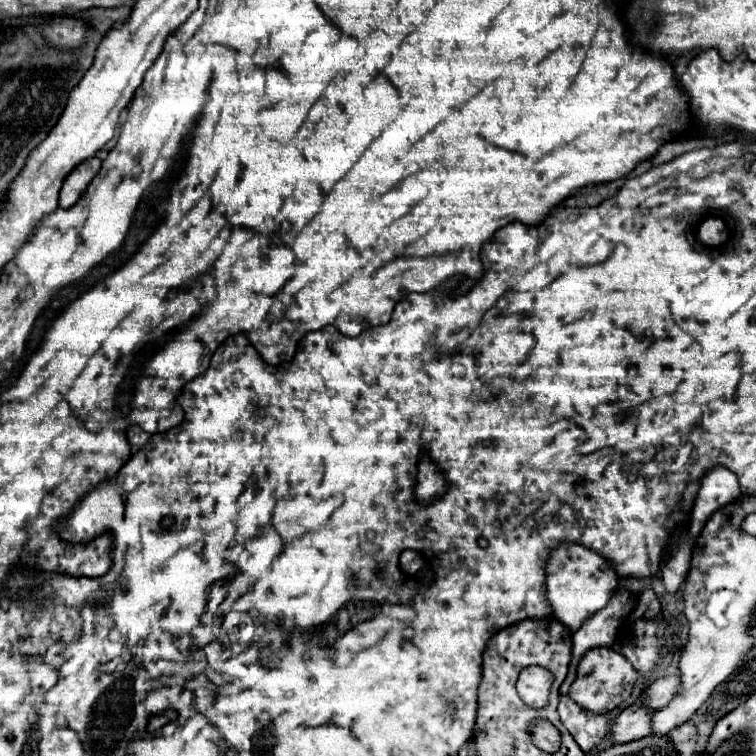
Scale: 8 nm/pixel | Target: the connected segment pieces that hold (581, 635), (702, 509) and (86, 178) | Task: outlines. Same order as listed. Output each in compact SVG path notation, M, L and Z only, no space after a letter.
M618 588L616 596L608 602L606 608L596 612L596 616L590 616L580 630L574 632L574 646L572 646L572 664L568 668L568 676L562 682L560 692L568 694L572 682L576 680L576 666L584 652L598 648L598 646L612 646L618 632L622 618L632 610L632 592L626 588Z
M724 466L710 468L700 480L700 490L698 490L698 496L692 506L690 536L698 538L708 516L712 512L720 510L724 504L732 502L738 494L740 494L740 484L732 470L728 470Z
M90 158L78 164L64 180L64 186L60 190L60 200L58 200L60 208L72 208L72 204L76 204L76 200L84 194L84 190L88 188L88 184L92 182L98 170L100 170L98 158Z

